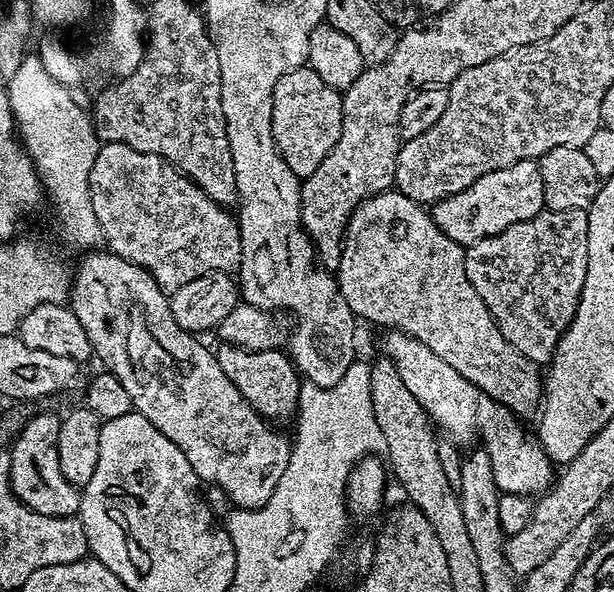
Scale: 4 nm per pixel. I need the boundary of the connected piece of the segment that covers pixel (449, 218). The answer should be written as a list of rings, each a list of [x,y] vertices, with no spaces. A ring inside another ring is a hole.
[[[523,160],[514,162],[514,166],[482,174],[482,178],[466,190],[431,205],[430,211],[438,230],[442,230],[446,238],[454,238],[454,242],[462,246],[477,244],[482,238],[490,238],[545,211],[540,165],[534,160]]]

